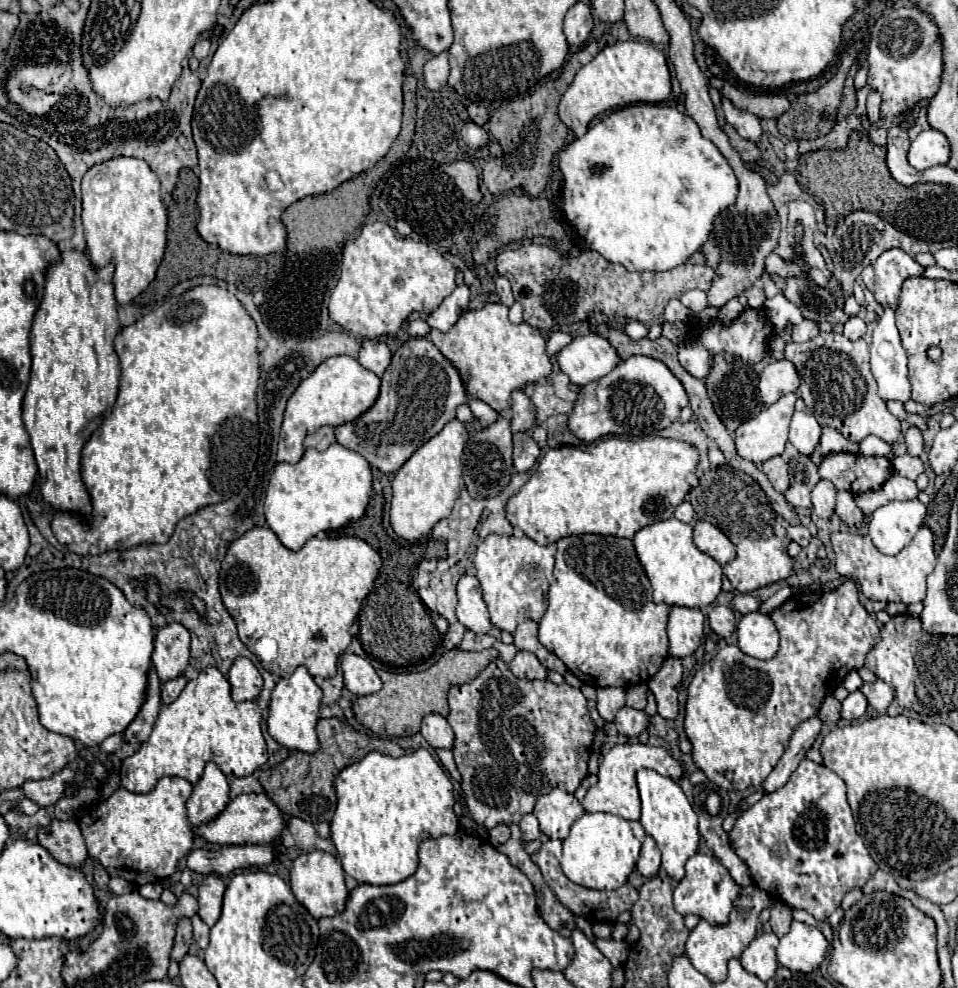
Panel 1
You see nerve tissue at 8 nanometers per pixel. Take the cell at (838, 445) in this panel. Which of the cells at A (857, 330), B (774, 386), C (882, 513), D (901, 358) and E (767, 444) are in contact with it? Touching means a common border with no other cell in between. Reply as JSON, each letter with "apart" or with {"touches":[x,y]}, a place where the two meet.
{"A":"apart","B":"apart","C":"apart","D":"apart","E":"apart"}

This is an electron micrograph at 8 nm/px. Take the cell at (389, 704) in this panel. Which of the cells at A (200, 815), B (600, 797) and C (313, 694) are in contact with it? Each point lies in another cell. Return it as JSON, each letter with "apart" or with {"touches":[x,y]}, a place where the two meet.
{"A":"apart","B":"apart","C":"apart"}

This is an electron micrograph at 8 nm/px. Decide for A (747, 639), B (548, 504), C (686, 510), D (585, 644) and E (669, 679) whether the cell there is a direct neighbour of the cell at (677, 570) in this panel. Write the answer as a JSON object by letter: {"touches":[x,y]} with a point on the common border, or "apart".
{"A":"apart","B":{"touches":[651,524]},"C":{"touches":[680,520]},"D":{"touches":[647,576]},"E":"apart"}

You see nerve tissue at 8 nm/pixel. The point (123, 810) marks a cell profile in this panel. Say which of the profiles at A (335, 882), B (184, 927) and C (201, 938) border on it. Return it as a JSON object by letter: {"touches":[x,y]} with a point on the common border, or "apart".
{"A":"apart","B":"apart","C":"apart"}

